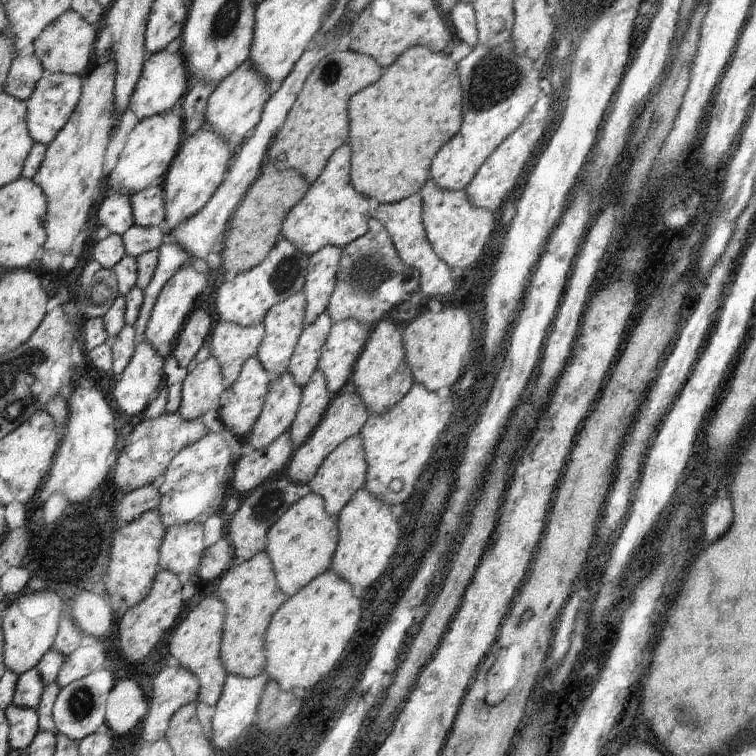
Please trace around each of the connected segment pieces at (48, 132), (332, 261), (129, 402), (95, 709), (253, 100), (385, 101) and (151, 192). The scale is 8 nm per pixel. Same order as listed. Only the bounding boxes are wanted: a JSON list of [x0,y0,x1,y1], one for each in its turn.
[[23,71,84,180],[304,245,342,328],[114,342,166,422],[54,669,118,742],[206,61,271,149],[347,47,464,205],[131,182,166,228]]

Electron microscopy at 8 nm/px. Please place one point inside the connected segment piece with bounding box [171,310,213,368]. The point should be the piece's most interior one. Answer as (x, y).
(197, 331)

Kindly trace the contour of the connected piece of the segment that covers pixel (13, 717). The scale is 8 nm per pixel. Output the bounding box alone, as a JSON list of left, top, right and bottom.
[5,703,41,751]

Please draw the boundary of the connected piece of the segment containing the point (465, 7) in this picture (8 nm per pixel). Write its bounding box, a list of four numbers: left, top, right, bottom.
[451,1,480,50]

